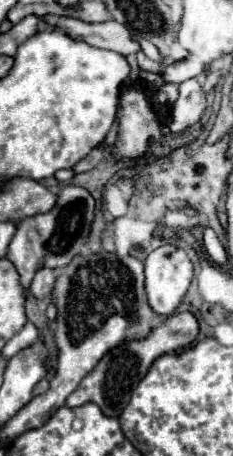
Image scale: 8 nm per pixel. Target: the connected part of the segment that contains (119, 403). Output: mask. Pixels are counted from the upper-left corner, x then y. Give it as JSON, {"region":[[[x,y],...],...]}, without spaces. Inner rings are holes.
{"region":[[[180,311],[170,315],[164,323],[150,329],[150,335],[144,339],[124,341],[122,345],[110,349],[100,363],[80,381],[78,389],[66,399],[68,407],[78,407],[88,401],[96,403],[106,417],[120,417],[122,409],[128,405],[132,391],[138,387],[138,381],[148,373],[150,365],[166,355],[166,353],[178,353],[192,345],[192,341],[198,337],[198,319],[190,311]]]}

